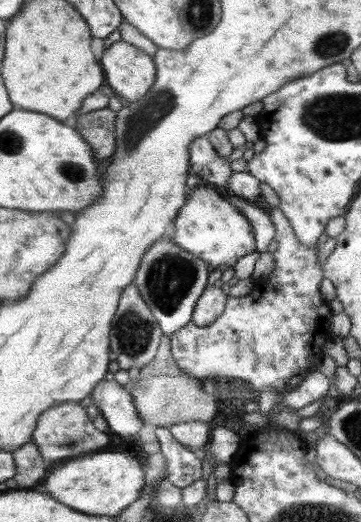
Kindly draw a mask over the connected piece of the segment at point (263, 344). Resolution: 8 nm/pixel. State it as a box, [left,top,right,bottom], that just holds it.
[170,207,333,397]

